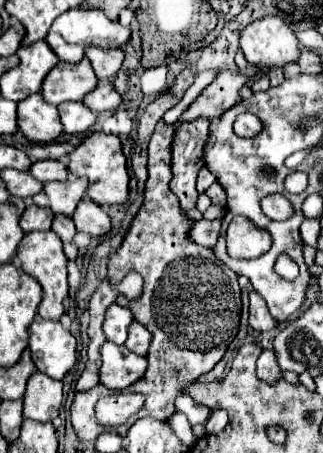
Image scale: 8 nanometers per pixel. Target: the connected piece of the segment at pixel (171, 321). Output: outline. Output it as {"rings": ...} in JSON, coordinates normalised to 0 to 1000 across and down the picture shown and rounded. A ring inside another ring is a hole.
{"rings":[[[508,267],[483,276],[483,289],[458,316],[458,395],[446,448],[402,492],[384,532],[334,576],[334,611],[347,620],[378,620],[409,598],[440,607],[440,651],[427,660],[365,651],[359,669],[402,682],[415,704],[471,735],[471,757],[452,784],[458,815],[446,832],[402,854],[402,868],[446,868],[452,885],[396,934],[347,947],[378,965],[421,925],[471,921],[489,929],[520,929],[545,907],[539,881],[570,863],[570,850],[588,850],[619,828],[644,823],[687,792],[743,717],[749,678],[737,607],[669,572],[656,550],[582,532],[582,510],[601,488],[563,475],[557,448],[520,413],[533,391],[526,316],[545,280],[551,276],[508,276]],[[638,757],[650,757],[650,806],[638,806]]]}

